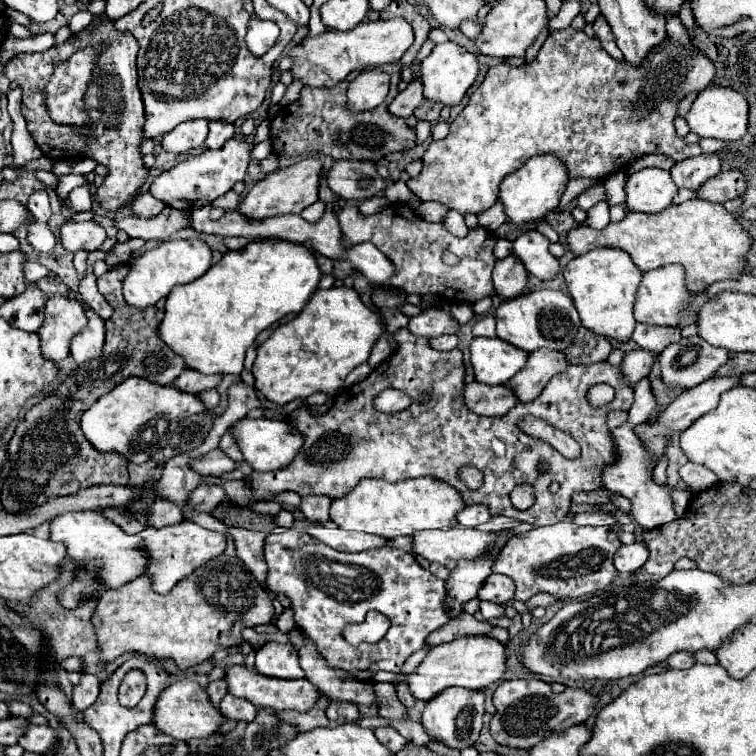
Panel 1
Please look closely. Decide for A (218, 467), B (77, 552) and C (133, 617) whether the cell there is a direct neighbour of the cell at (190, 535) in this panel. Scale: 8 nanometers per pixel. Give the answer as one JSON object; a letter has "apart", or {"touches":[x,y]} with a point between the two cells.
{"A":"apart","B":{"touches":[144,552]},"C":{"touches":[180,579]}}

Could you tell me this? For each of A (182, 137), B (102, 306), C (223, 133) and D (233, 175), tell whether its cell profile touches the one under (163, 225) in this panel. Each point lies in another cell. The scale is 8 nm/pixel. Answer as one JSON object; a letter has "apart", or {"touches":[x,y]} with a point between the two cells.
{"A":"apart","B":"apart","C":"apart","D":{"touches":[176,209]}}

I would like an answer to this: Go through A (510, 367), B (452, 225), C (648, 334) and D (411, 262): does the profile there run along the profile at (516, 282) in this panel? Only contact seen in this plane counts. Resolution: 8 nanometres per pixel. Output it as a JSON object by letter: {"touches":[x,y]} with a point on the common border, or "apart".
{"A":"apart","B":"apart","C":"apart","D":{"touches":[491,278]}}

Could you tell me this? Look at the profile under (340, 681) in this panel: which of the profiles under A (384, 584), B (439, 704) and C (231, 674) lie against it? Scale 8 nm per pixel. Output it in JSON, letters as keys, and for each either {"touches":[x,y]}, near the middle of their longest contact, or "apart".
{"A":{"touches":[325,659]},"B":"apart","C":{"touches":[312,684]}}

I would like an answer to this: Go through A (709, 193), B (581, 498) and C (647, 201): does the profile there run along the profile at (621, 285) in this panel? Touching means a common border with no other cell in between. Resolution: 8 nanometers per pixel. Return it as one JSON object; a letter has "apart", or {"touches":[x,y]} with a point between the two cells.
{"A":"apart","B":"apart","C":"apart"}

